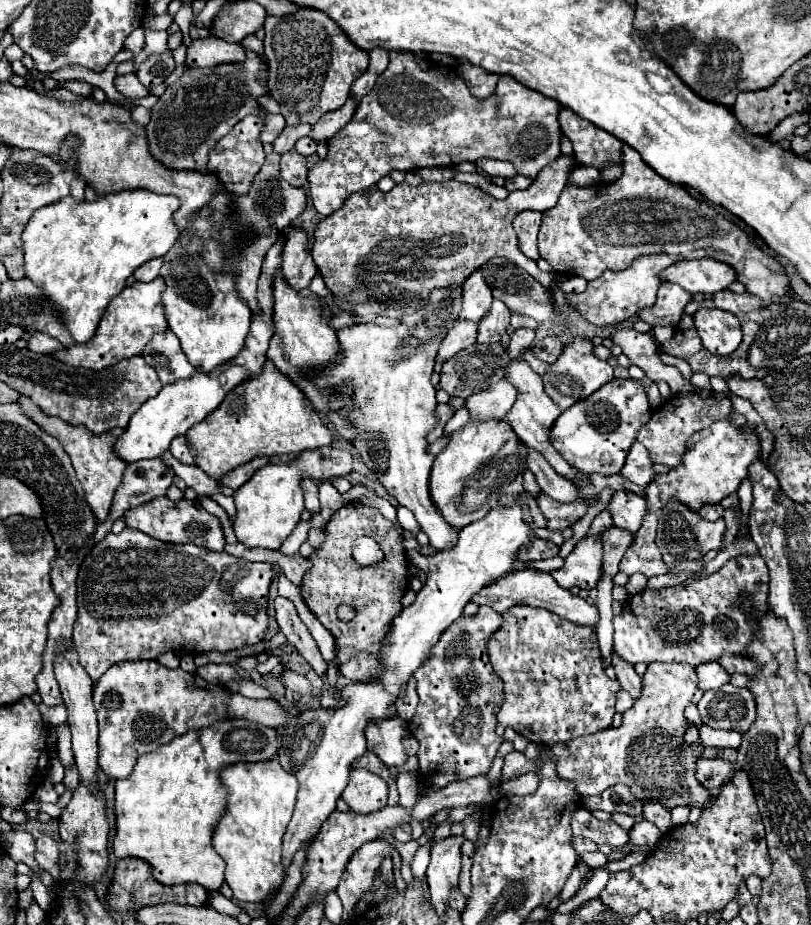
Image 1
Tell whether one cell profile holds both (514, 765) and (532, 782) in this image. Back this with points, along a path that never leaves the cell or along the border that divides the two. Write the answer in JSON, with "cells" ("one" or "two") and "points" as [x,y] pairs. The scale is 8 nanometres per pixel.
{"cells":"two","points":[[499,784],[518,778],[519,776],[528,774],[530,771]]}

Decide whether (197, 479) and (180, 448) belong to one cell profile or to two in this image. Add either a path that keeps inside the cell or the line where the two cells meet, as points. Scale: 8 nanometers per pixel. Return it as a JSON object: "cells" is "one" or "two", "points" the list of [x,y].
{"cells":"two","points":[[169,449],[171,451],[171,454],[173,454],[174,457],[177,457],[179,459],[179,462],[194,465]]}

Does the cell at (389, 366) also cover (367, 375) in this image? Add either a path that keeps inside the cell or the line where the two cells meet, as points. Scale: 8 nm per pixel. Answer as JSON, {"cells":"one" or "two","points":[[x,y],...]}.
{"cells":"one","points":[[375,365]]}

